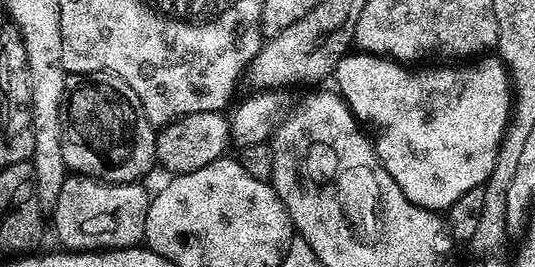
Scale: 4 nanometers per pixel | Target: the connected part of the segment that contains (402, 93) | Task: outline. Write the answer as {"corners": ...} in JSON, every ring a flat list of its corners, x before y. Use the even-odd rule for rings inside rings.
{"corners":[[365,52,343,55,332,73,341,94,359,123,374,126,374,152,378,162,396,180,410,202,435,212,445,211,464,192,482,186,496,164,502,133,509,119,511,83,505,63,498,56,482,56,469,64,442,64,439,70,407,68,385,56]]}

